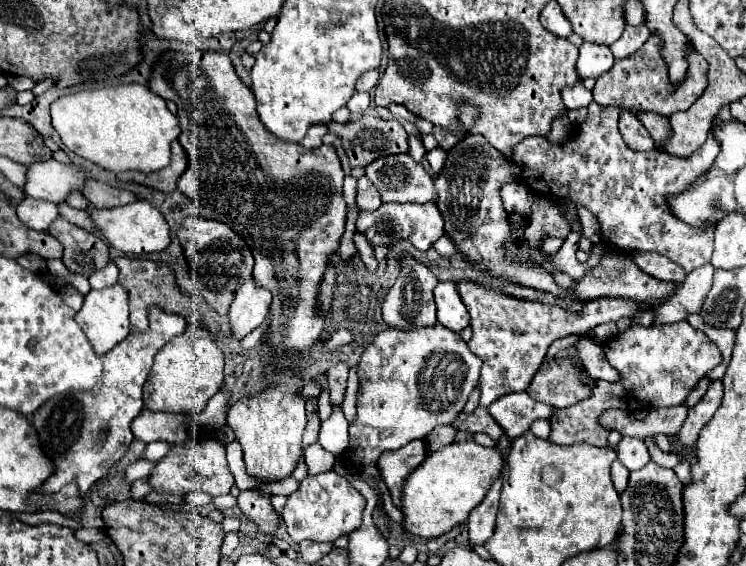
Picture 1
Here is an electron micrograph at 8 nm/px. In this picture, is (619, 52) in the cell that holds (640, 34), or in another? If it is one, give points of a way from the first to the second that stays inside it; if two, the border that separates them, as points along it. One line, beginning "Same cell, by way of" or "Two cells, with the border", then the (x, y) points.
Same cell, by way of (633, 45)

